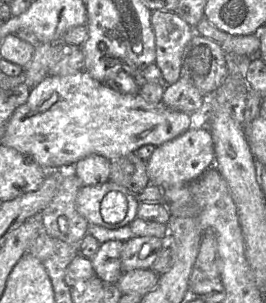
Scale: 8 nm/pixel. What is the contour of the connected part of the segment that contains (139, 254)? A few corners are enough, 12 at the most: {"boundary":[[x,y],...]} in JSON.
{"boundary":[[167,239],[123,242],[122,272],[150,269]]}

